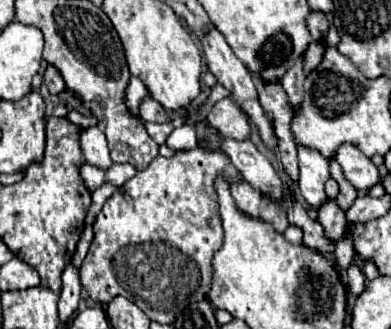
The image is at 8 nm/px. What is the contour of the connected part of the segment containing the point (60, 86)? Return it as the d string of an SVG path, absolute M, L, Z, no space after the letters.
M48 66L48 68L46 68L44 84L48 86L48 92L50 92L50 94L60 94L60 92L66 88L66 86L64 86L62 76L58 74L58 70L56 70L54 66Z

